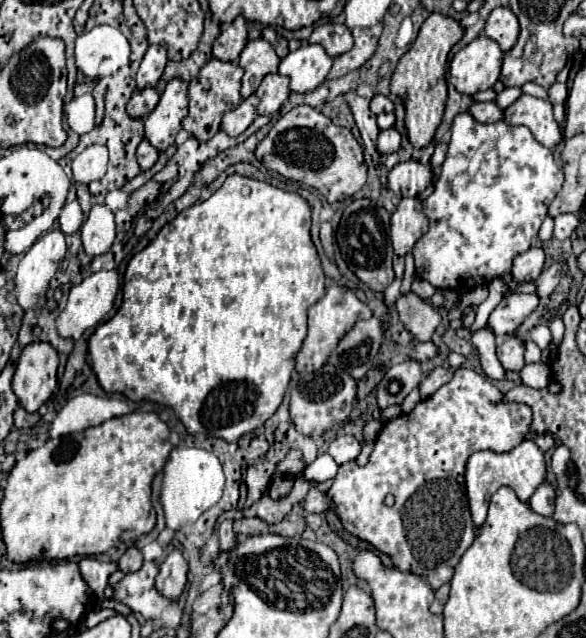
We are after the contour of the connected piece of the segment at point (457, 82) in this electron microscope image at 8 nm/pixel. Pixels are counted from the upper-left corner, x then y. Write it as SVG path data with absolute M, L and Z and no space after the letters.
M479 35L453 55L449 65L449 83L465 95L487 91L501 75L501 61L503 51L499 45L493 39Z

